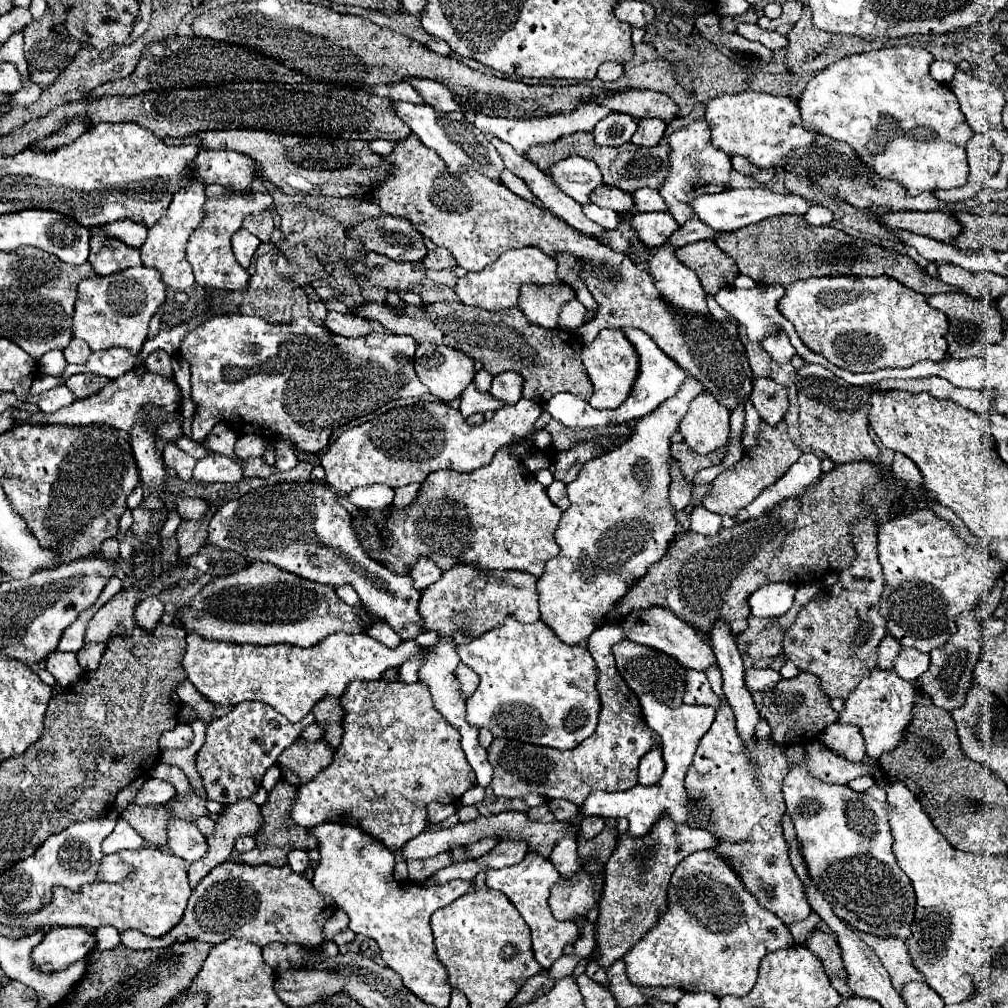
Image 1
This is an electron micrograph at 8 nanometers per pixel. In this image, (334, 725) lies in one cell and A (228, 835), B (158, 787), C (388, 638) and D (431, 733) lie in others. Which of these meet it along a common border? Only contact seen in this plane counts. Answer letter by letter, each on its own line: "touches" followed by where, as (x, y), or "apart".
A: apart
B: apart
C: apart
D: touches (342, 721)

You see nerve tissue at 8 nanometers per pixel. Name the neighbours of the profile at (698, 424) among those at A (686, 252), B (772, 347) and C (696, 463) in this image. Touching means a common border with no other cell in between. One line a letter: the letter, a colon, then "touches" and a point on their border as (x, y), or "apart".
A: apart
B: apart
C: touches (703, 453)

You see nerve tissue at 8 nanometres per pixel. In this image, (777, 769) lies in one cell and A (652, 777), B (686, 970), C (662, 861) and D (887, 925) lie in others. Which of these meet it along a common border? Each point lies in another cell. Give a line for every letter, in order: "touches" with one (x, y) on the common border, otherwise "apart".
A: apart
B: touches (749, 891)
C: touches (716, 835)
D: touches (782, 787)

